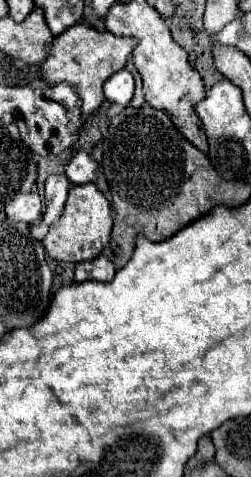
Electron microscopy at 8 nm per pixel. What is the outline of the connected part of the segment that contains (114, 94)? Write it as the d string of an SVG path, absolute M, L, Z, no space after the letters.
M122 69L114 73L106 83L104 83L104 95L112 103L128 105L134 97L134 77L128 69Z

